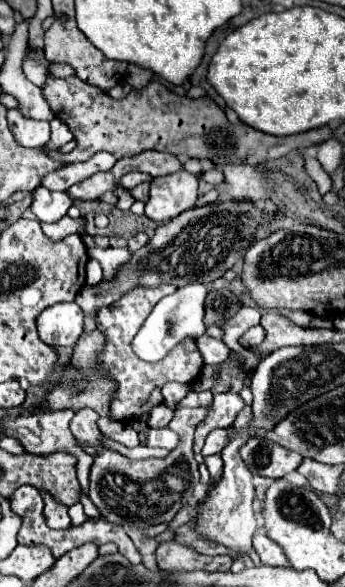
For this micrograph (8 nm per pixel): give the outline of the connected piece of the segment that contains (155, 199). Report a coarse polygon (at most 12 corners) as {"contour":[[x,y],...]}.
{"contour":[[185,169],[151,181],[145,215],[165,223],[197,201]]}

